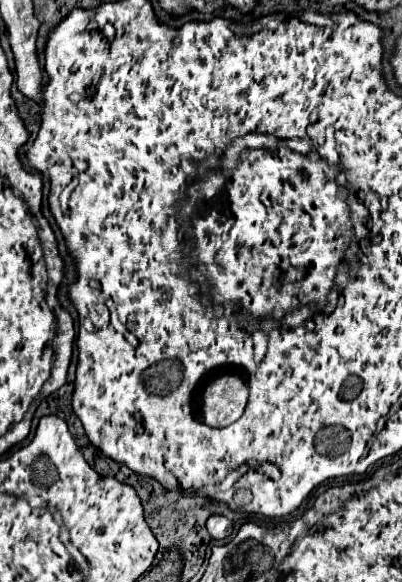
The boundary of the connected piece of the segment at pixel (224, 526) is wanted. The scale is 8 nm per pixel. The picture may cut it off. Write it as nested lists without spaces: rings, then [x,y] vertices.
[[[213,514],[207,520],[207,530],[213,540],[225,540],[233,532],[233,522],[221,514]]]

